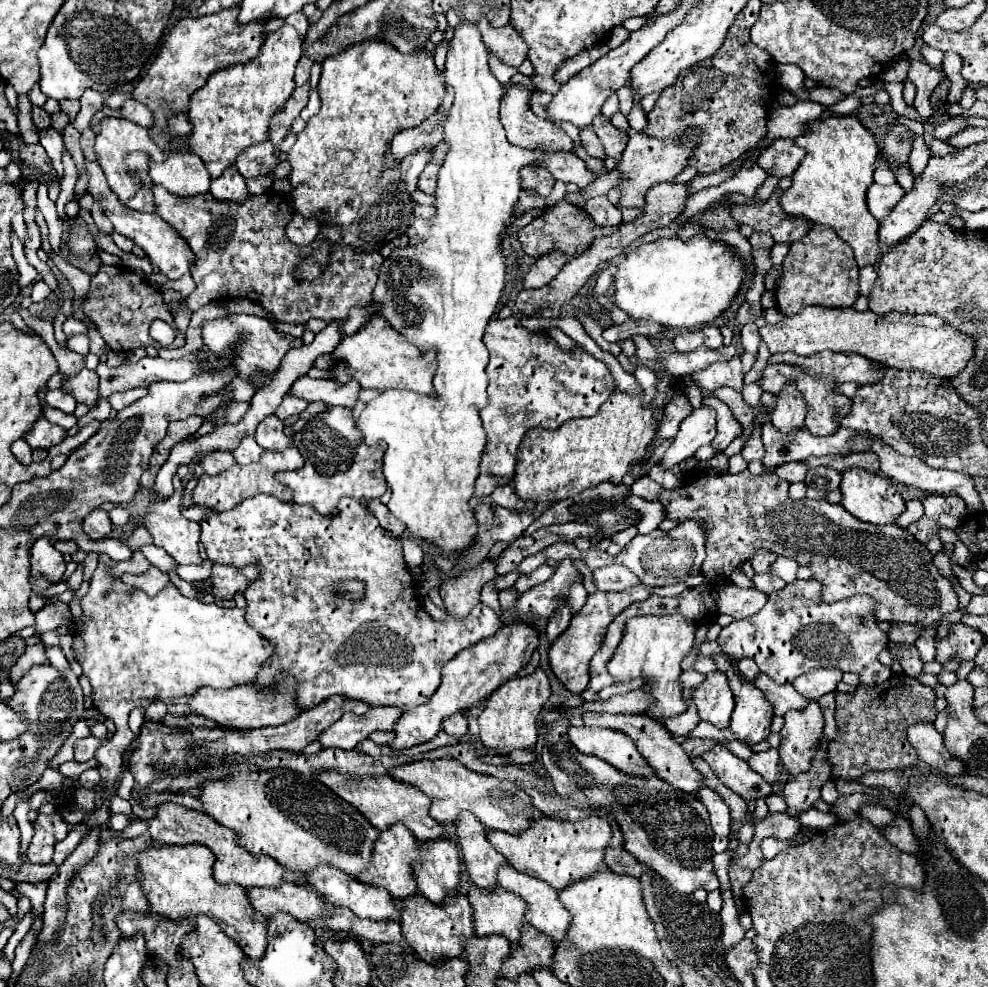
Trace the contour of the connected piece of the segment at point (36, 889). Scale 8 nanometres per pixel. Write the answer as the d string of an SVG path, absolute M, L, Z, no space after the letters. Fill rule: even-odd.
M47 881L39 883L25 883L19 882L16 885L16 890L20 891L24 896L28 897L32 906L38 906L32 909L33 920L37 915L41 914L44 910L44 902L46 897L46 890L48 887Z

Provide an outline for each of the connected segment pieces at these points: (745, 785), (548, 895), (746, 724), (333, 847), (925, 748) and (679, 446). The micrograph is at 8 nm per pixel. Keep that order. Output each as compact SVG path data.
M714 743L714 747L706 751L702 759L712 767L716 777L726 787L742 795L744 799L766 797L772 791L772 787L768 787L768 783L764 783L764 779L758 773L754 773L746 761L730 753L728 747L722 743Z
M512 865L500 867L498 879L506 891L520 895L528 903L528 923L532 927L550 935L554 941L562 941L568 935L572 917L560 903L554 887L548 887L548 883L536 877L520 875Z
M714 657L718 669L728 669L726 675L730 679L730 687L734 691L734 713L730 719L730 731L738 737L738 741L754 745L768 737L770 721L772 721L772 705L766 701L764 693L756 689L752 683L740 681L740 677L732 671L730 663L722 657Z
M248 765L232 767L228 781L204 783L200 799L206 807L206 813L212 815L220 825L236 831L244 847L248 847L248 851L254 857L268 855L282 867L296 871L300 875L308 875L320 865L330 865L358 879L358 875L368 869L368 863L372 861L374 843L380 835L380 831L356 807L340 799L334 791L330 791L318 779L312 779L288 769L260 771L258 767L248 767Z
M914 723L908 727L908 741L918 753L918 759L930 767L944 771L946 775L964 773L964 765L946 751L942 735L932 723Z
M702 405L680 423L678 435L674 437L658 465L662 469L672 469L674 465L692 457L702 445L708 445L714 439L714 435L716 435L716 413L708 411L708 407Z

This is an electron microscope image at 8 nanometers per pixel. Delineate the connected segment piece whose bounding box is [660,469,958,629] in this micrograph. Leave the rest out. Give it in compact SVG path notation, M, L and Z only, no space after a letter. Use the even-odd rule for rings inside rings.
M748 469L742 473L724 473L724 475L704 475L694 473L688 477L686 485L674 491L662 491L660 501L666 505L666 513L670 519L686 521L686 519L702 519L708 527L706 537L706 559L702 563L702 571L708 579L728 577L734 567L748 561L754 549L764 547L778 555L796 559L800 565L808 565L812 569L812 577L822 583L822 601L834 603L846 599L848 595L872 595L876 599L876 619L890 623L912 623L924 629L932 629L938 621L954 613L958 609L958 597L952 591L952 585L938 567L934 565L934 557L924 543L920 543L908 529L902 529L896 523L890 525L874 525L856 519L850 515L844 505L832 505L828 501L794 501L788 497L788 483L764 471L760 475L752 475Z

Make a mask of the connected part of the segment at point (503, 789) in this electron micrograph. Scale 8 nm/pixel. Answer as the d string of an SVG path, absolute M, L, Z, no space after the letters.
M438 759L438 761L412 761L392 769L392 777L398 781L416 785L432 799L430 815L438 823L456 823L462 811L474 813L488 829L498 829L510 835L518 835L526 831L538 817L538 809L532 803L532 797L520 789L510 787L510 781L502 781L496 777L480 775L456 763L456 759Z

